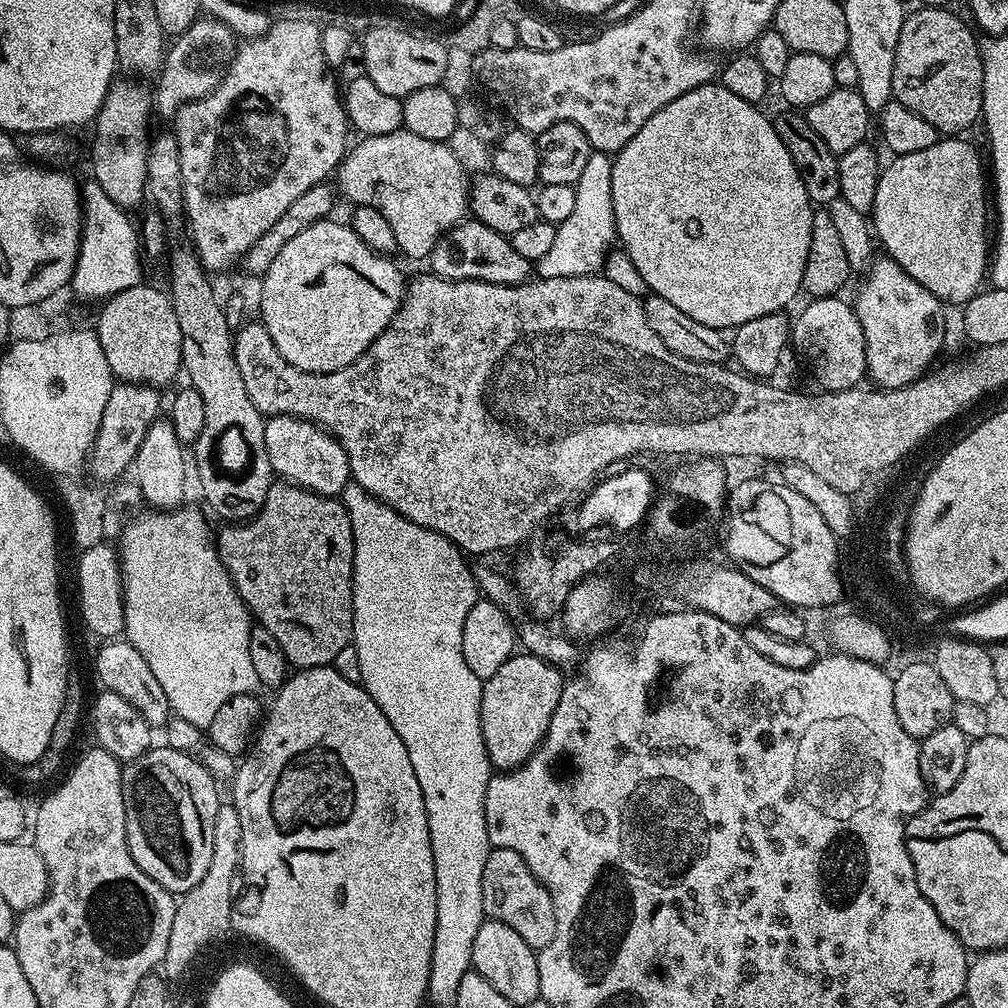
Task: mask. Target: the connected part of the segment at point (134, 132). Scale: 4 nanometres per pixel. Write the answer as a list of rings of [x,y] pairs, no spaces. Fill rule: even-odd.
[[[117,79],[108,88],[108,93],[100,113],[94,121],[96,133],[92,136],[92,172],[91,179],[96,180],[99,186],[105,190],[110,199],[125,209],[132,210],[132,207],[138,205],[142,198],[145,199],[148,186],[148,147],[150,145],[150,136],[148,138],[148,123],[154,119],[154,96],[150,88],[144,82],[133,82],[131,79]]]

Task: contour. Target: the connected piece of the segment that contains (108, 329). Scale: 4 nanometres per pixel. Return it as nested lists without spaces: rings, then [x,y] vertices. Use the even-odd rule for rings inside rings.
[[[148,282],[131,286],[116,296],[103,301],[100,321],[94,325],[96,337],[100,340],[102,354],[110,366],[113,377],[126,384],[150,384],[161,386],[168,384],[182,372],[182,330],[178,330],[178,314],[174,314],[169,293],[151,288]]]

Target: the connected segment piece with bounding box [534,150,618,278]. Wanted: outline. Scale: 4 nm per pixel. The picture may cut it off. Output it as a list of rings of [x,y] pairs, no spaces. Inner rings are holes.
[[[593,150],[586,158],[582,178],[574,186],[574,210],[566,222],[556,225],[554,242],[541,260],[535,261],[534,268],[543,278],[574,278],[599,273],[604,260],[617,243],[614,210],[610,198],[610,174],[613,157],[606,152]]]

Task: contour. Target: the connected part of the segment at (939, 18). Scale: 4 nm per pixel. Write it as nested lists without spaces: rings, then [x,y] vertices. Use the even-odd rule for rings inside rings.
[[[917,8],[917,12],[909,11],[904,17],[898,50],[894,54],[892,95],[898,102],[902,102],[902,106],[926,118],[926,122],[930,122],[937,133],[964,134],[975,120],[977,123],[981,119],[984,110],[984,57],[981,45],[976,45],[977,33],[971,27],[968,29],[948,8]]]

